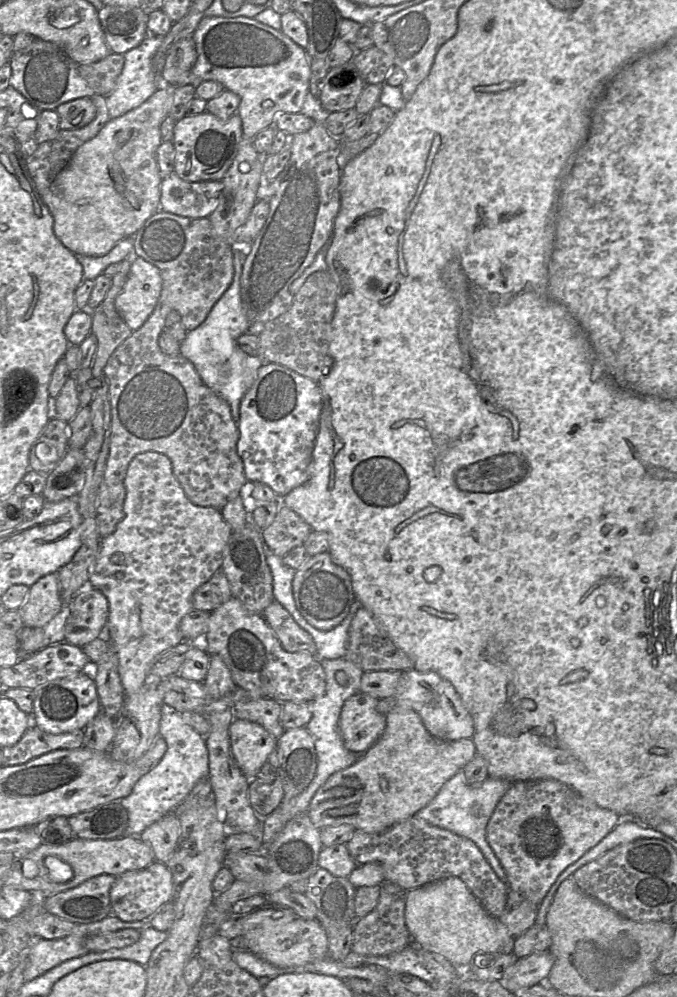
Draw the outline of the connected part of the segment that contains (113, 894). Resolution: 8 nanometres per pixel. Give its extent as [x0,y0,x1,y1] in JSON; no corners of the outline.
[110,861,173,922]

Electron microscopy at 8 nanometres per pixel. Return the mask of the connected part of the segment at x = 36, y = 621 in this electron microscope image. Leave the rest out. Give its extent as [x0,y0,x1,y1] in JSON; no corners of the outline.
[20,573,63,627]

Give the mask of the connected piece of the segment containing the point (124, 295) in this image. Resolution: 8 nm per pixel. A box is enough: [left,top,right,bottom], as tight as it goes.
[115,254,162,331]

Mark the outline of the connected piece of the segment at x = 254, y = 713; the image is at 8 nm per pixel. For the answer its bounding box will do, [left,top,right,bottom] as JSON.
[234,698,284,739]

